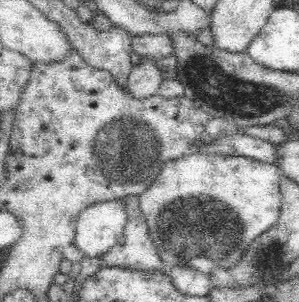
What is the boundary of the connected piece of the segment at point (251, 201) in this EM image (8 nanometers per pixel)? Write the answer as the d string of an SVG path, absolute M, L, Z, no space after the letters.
M191 150L165 163L155 181L137 197L166 268L185 265L209 276L213 268L236 265L249 243L277 222L282 178L275 164L246 156Z

